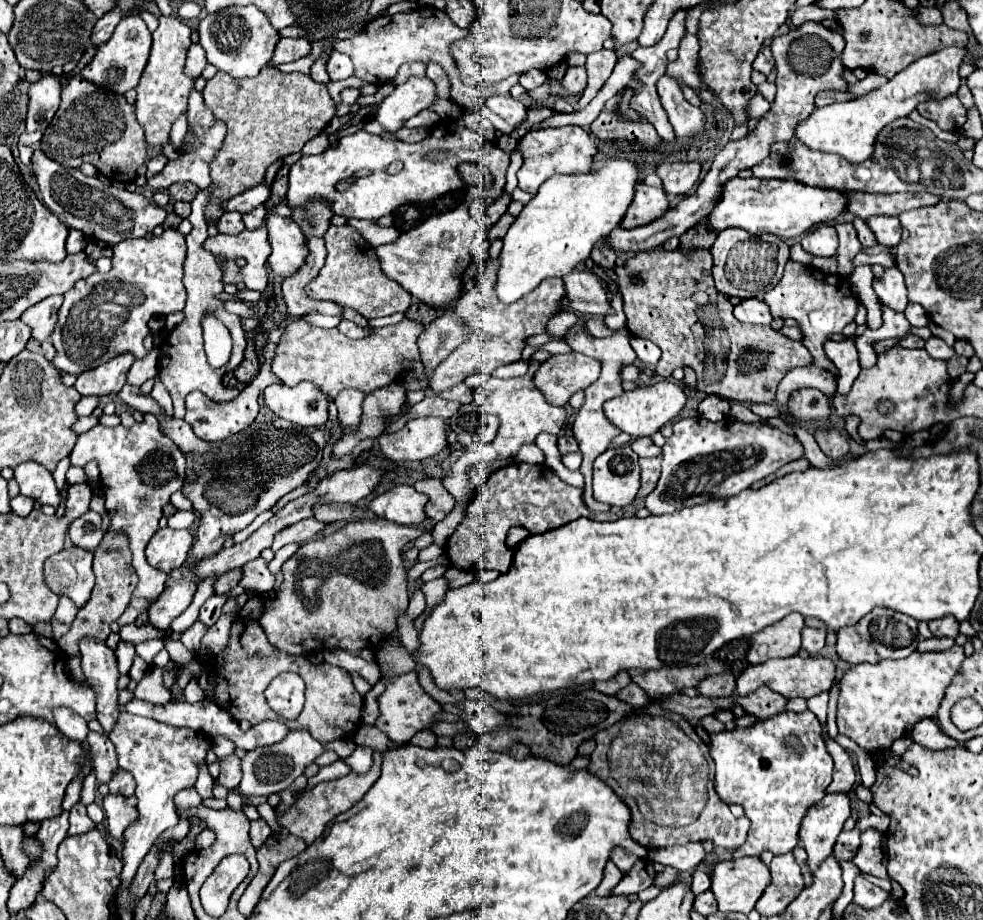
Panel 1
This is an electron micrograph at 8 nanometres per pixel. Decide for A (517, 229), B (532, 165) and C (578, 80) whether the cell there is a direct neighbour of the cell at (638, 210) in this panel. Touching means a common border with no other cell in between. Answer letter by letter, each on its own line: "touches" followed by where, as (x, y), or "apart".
A: touches (629, 204)
B: apart
C: apart

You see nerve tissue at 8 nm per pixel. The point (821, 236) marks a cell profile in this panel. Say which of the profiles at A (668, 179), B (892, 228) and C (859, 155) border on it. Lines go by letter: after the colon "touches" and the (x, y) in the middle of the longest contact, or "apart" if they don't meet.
A: apart
B: apart
C: apart

